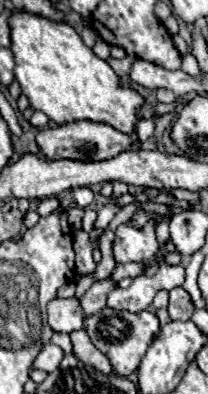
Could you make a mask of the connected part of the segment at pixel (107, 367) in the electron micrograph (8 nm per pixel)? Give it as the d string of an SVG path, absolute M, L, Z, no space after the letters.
M84 329L80 331L72 331L70 333L72 339L72 353L78 361L94 367L96 371L108 375L112 371L112 365L108 363L108 357L100 351L96 351L96 347L92 347L92 341L88 339L88 333Z

